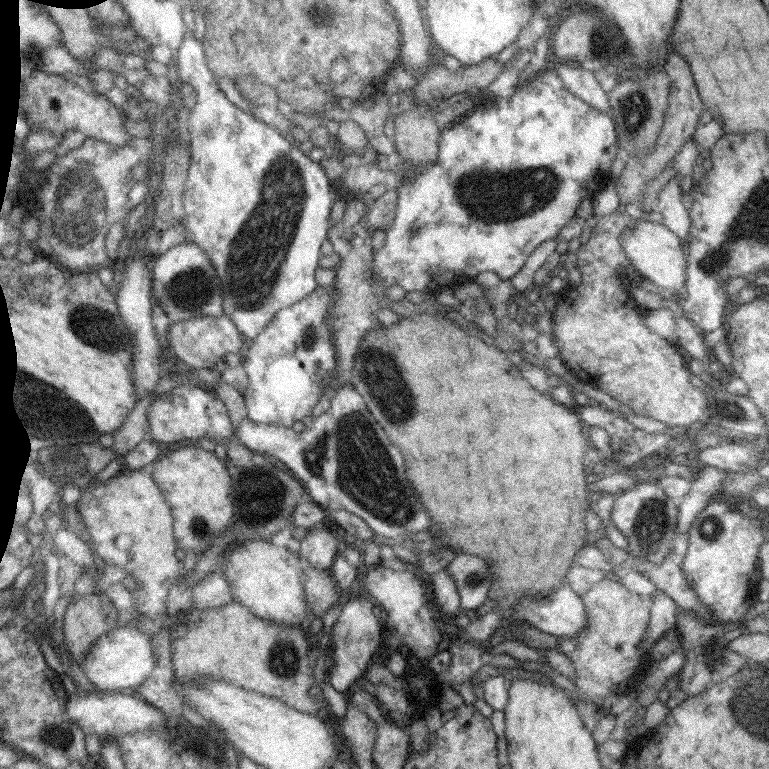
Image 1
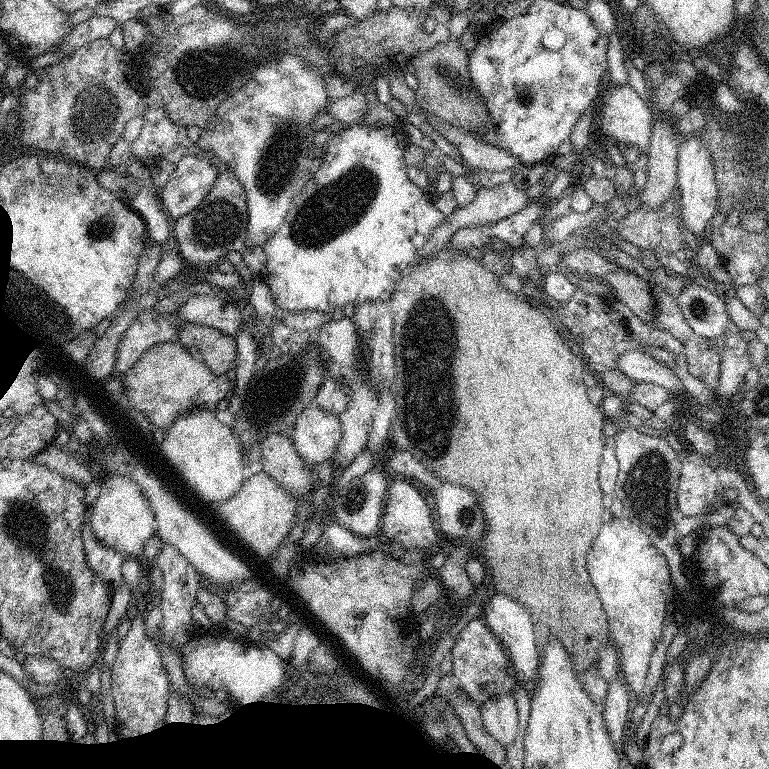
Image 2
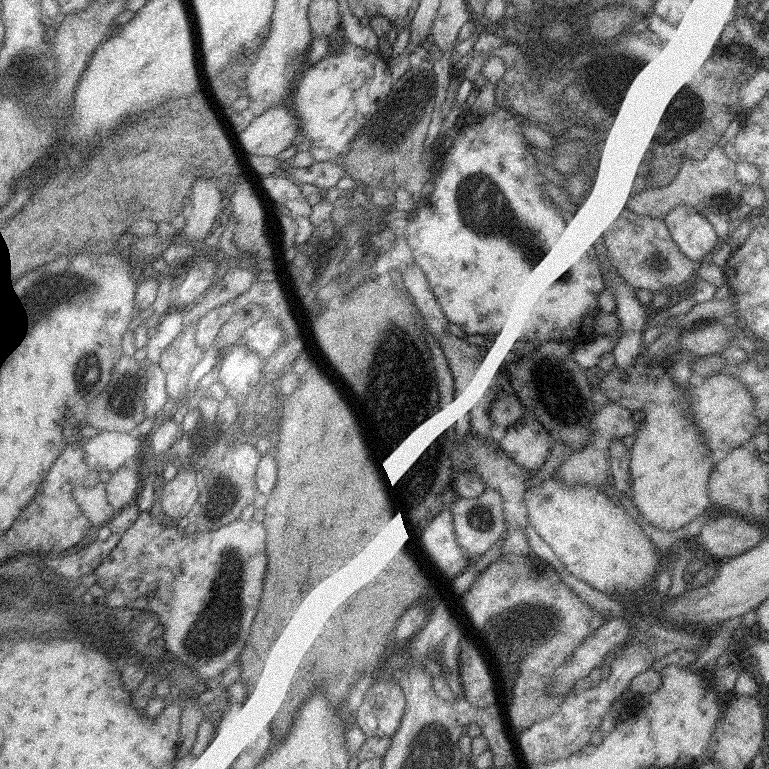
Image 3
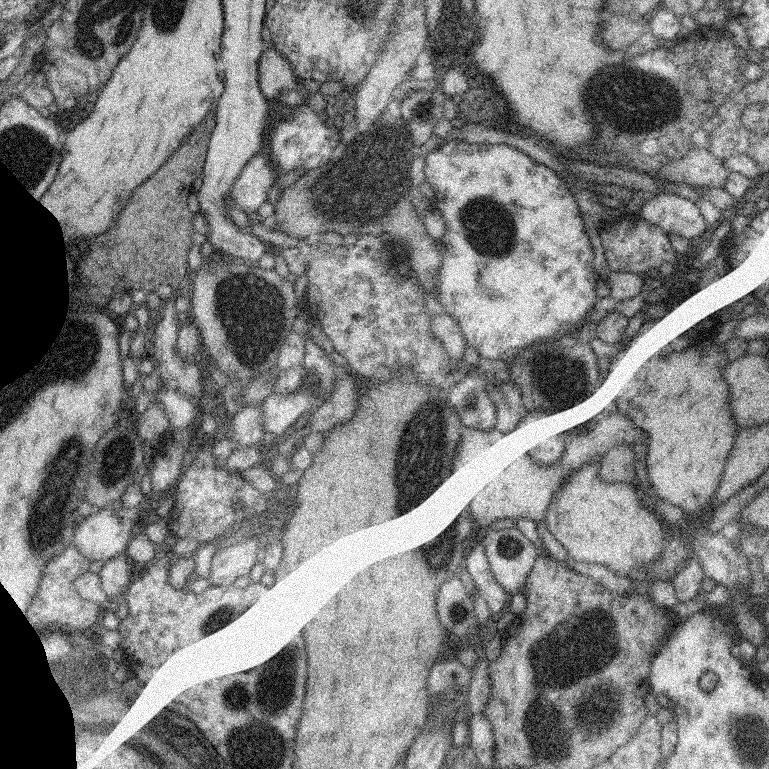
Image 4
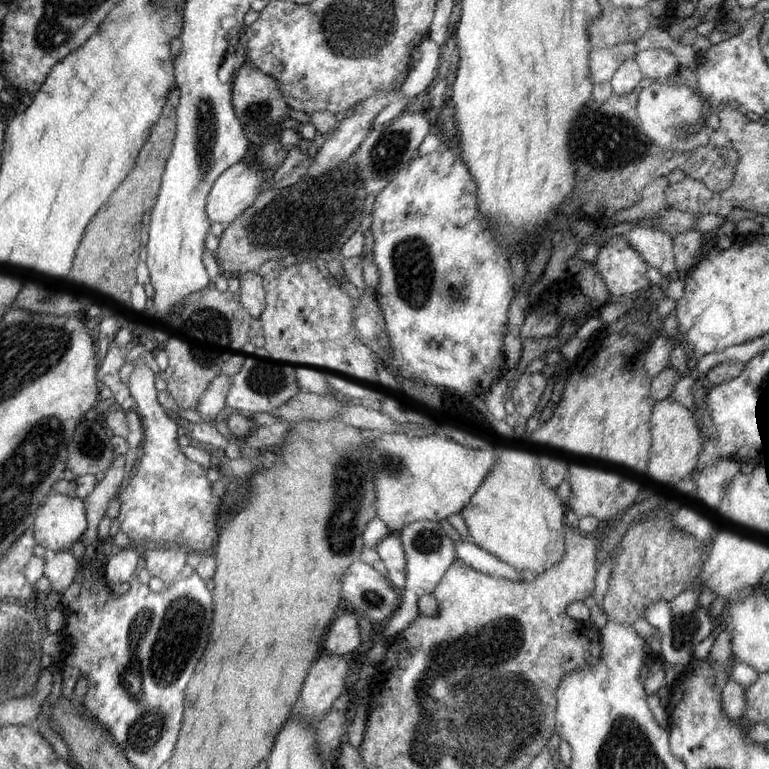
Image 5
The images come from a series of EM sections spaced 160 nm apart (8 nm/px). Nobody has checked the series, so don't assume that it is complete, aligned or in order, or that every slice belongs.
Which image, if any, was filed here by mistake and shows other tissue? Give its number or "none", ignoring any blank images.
none

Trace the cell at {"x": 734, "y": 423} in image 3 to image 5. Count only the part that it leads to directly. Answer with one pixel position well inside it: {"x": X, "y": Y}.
{"x": 676, "y": 451}

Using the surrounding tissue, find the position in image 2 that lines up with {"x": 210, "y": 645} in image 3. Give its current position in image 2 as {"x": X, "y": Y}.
{"x": 633, "y": 662}

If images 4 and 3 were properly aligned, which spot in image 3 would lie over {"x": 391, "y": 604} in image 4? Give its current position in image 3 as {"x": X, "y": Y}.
{"x": 379, "y": 522}

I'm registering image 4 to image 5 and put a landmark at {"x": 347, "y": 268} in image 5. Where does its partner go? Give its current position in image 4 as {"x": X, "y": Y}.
{"x": 422, "y": 234}

